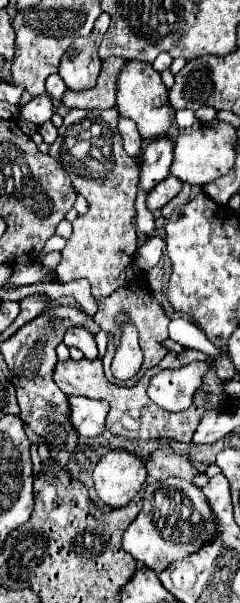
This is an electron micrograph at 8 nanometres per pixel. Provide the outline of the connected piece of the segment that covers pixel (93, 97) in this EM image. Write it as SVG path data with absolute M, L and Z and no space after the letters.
M111 57L103 61L97 85L87 91L71 91L67 89L63 93L61 103L69 109L111 109L115 107L115 85L117 85L117 75L121 67L125 65L125 59L121 57Z

